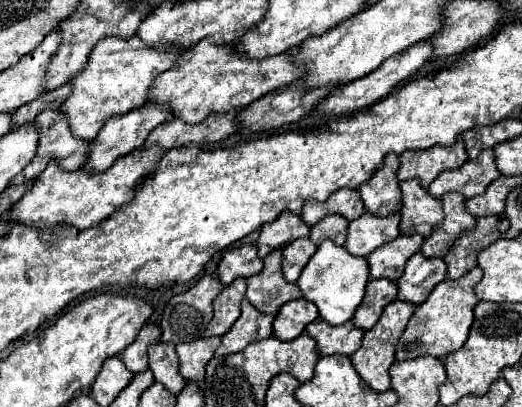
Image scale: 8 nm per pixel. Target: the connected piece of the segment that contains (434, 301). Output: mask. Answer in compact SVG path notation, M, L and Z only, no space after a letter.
M473 267L461 279L441 281L433 289L429 299L421 307L417 307L415 313L411 315L407 329L403 331L397 343L397 351L395 351L397 361L409 361L423 355L433 355L437 359L443 359L447 353L459 349L467 341L467 333L473 323L473 309L477 305L477 297L473 289L481 281L481 277L483 277L483 271L479 267Z

